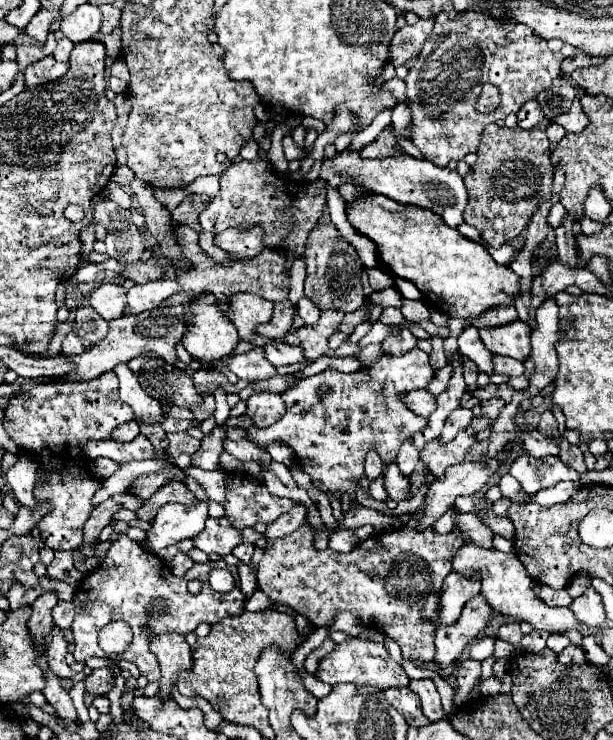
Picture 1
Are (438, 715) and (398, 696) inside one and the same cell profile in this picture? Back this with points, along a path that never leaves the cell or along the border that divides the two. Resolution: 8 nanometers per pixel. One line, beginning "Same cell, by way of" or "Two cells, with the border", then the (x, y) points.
Two cells, with the border (409, 686), (420, 698), (422, 711), (430, 723)

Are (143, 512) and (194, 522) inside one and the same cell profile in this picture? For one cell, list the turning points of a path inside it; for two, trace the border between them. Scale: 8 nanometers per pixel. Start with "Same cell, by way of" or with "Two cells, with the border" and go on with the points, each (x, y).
Two cells, with the border (151, 521), (152, 515), (157, 514), (158, 509), (168, 503), (195, 505), (198, 504), (199, 500)

